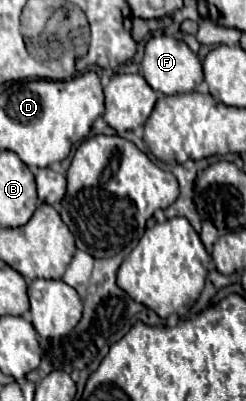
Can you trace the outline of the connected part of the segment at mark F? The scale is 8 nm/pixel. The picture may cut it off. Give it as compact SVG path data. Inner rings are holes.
M153 36L145 46L145 56L141 62L141 74L153 90L163 94L183 94L193 92L197 84L203 82L203 70L197 56L189 50L183 40L171 36Z

